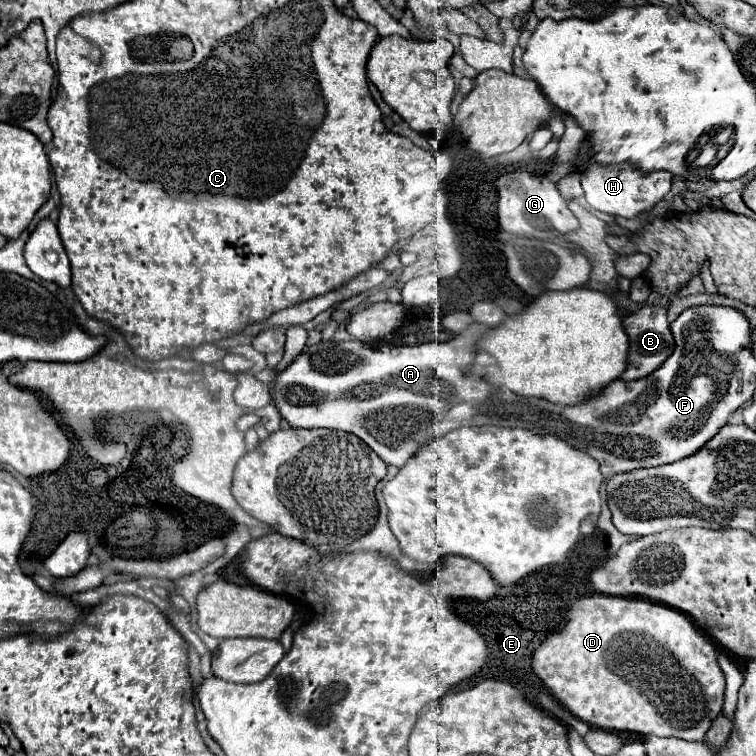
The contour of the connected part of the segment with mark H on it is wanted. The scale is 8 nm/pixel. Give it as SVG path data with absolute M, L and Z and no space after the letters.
M590 165L588 171L582 173L582 189L586 193L586 201L590 207L616 215L616 217L628 217L634 219L642 213L652 211L652 207L662 201L668 193L670 193L670 181L672 175L670 173L644 173L642 169L632 169L632 165Z

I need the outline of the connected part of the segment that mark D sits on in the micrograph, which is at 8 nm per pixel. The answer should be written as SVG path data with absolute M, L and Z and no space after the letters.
M592 593L570 605L564 627L556 635L546 637L534 651L532 669L562 705L590 725L700 741L724 703L724 673L716 657L718 651L712 641L682 611L650 599Z

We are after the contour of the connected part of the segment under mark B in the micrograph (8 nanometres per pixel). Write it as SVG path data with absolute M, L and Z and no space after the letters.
M644 305L636 313L628 315L624 319L626 333L630 337L630 367L624 371L624 381L636 381L642 377L648 377L654 373L662 363L672 355L676 341L670 331L670 321L668 321L668 309L662 305Z

